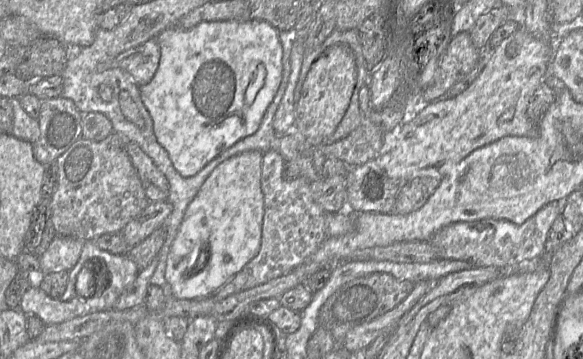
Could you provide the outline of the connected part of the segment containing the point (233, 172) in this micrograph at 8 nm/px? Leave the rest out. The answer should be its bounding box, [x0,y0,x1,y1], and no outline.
[165,151,264,299]

